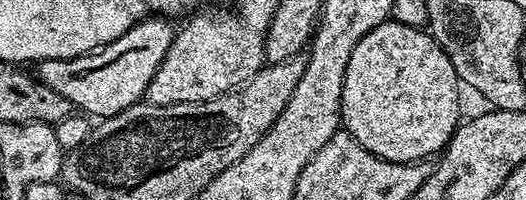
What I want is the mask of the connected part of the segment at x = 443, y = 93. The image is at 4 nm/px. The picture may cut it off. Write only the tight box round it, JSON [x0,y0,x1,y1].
[341,21,460,163]

